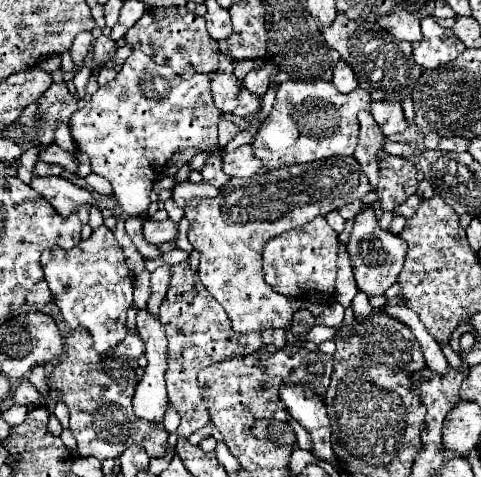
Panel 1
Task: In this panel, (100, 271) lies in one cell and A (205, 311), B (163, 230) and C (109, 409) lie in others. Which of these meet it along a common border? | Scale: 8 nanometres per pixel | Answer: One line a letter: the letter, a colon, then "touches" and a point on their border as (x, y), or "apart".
A: apart
B: apart
C: touches (93, 343)

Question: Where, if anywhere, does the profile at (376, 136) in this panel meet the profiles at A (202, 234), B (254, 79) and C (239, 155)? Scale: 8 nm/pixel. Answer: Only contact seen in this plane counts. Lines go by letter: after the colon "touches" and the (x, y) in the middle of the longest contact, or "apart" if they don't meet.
A: touches (363, 172)
B: apart
C: apart

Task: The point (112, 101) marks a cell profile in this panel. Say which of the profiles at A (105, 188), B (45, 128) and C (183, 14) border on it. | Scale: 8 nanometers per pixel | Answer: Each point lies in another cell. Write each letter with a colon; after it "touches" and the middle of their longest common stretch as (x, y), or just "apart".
A: touches (106, 179)
B: touches (73, 113)
C: touches (169, 65)

